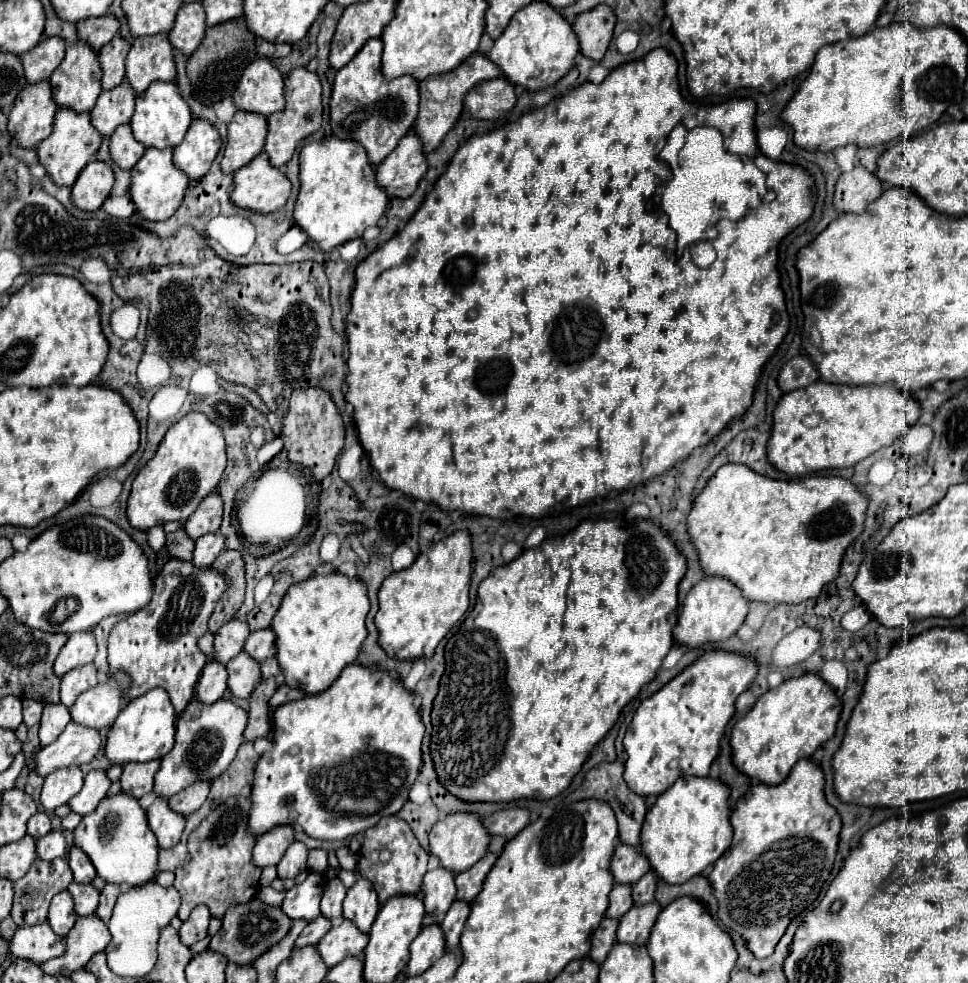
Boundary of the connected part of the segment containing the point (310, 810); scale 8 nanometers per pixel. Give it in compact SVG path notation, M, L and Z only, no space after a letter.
M352 663L352 665L346 665L340 673L340 677L322 693L318 695L306 695L298 701L290 701L282 707L278 707L274 711L274 733L272 733L272 739L274 739L274 749L272 751L266 751L258 765L256 765L256 773L254 773L254 785L252 785L252 809L250 809L250 819L248 819L248 829L250 833L254 835L262 835L266 833L268 829L276 827L276 825L294 825L294 827L300 827L306 835L314 837L314 839L346 839L346 837L352 837L356 833L364 833L366 829L374 827L380 819L382 819L382 813L384 815L396 815L404 803L408 801L408 791L410 787L414 785L416 777L418 777L418 771L422 767L422 739L424 739L424 723L420 719L420 707L418 707L418 701L416 701L416 693L406 689L402 679L394 677L392 673L384 671L384 669L378 669L378 671L370 671L368 667L362 667L358 663Z

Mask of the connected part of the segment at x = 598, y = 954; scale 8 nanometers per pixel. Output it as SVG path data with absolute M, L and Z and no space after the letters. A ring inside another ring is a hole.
M604 917L600 927L596 929L594 937L592 937L592 949L590 949L590 957L596 963L602 963L606 959L606 955L610 953L614 941L616 941L616 927L618 927L618 919L610 919Z

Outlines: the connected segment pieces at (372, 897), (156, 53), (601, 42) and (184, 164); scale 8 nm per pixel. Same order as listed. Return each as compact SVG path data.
M358 877L358 881L348 889L348 895L344 899L344 917L356 923L362 933L368 933L378 909L380 903L374 885L368 879Z
M168 33L138 37L126 57L126 79L136 93L152 81L174 81L174 47Z
M594 7L586 13L580 13L578 19L574 21L580 51L590 59L600 61L608 51L614 27L616 27L616 15L614 11L610 11L610 7Z
M194 119L184 141L174 149L174 163L190 179L202 179L222 147L218 129L206 119Z

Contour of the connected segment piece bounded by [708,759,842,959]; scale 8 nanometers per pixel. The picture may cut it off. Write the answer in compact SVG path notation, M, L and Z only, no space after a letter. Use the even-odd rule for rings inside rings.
M800 759L788 779L780 785L764 785L754 783L742 801L736 803L732 811L732 827L734 837L724 859L714 863L712 873L708 875L712 893L718 899L718 917L732 931L740 933L748 949L764 959L774 953L776 943L782 939L790 921L806 911L818 899L826 879L830 877L832 863L838 849L838 835L842 829L842 819L838 819L838 811L826 803L824 795L824 771L812 759Z

